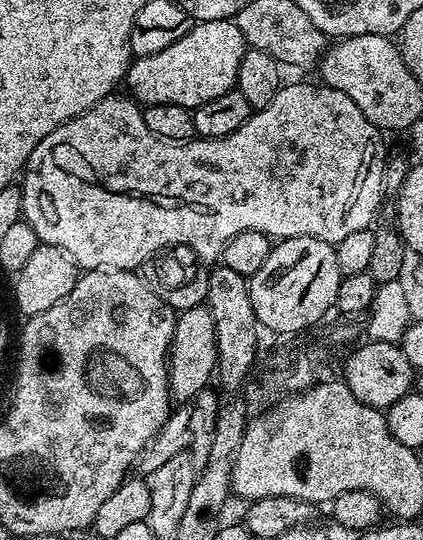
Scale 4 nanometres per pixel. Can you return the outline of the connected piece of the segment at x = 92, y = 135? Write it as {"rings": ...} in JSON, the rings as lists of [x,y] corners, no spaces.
{"rings":[[[290,83],[282,85],[271,103],[266,108],[255,110],[236,133],[219,139],[203,139],[195,137],[189,143],[169,143],[152,133],[148,125],[144,125],[142,116],[143,108],[133,98],[122,93],[115,93],[104,97],[92,109],[80,113],[74,119],[70,119],[64,125],[60,125],[36,149],[32,149],[30,159],[26,162],[24,174],[20,179],[20,190],[22,192],[22,219],[32,225],[39,243],[56,245],[64,249],[74,258],[79,268],[86,271],[97,271],[109,269],[112,271],[134,271],[141,268],[142,264],[165,247],[191,247],[198,254],[199,259],[209,261],[217,260],[222,254],[224,245],[236,233],[245,231],[259,231],[269,235],[271,240],[281,241],[292,237],[316,237],[325,243],[339,243],[348,237],[348,233],[356,233],[360,229],[370,227],[375,222],[374,214],[382,203],[384,188],[382,185],[382,174],[386,168],[388,150],[382,144],[383,132],[379,131],[360,109],[356,109],[356,101],[336,89],[314,83]]]}

